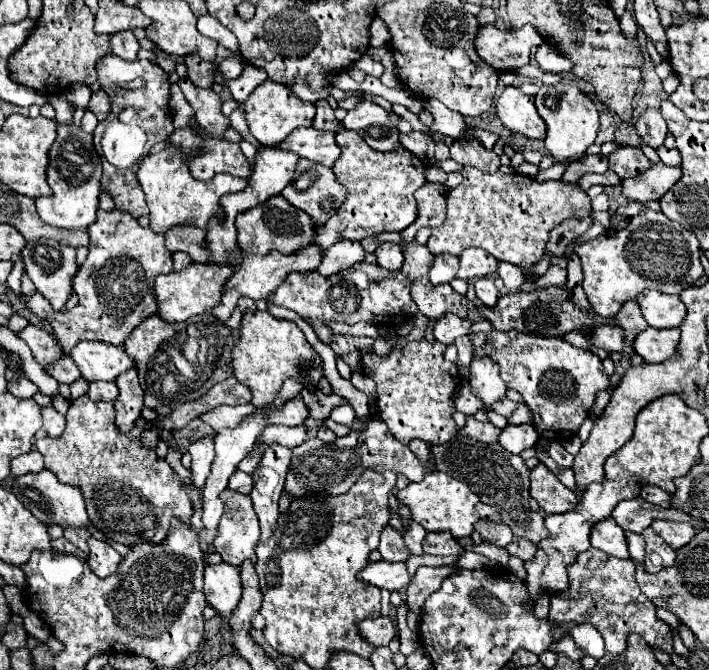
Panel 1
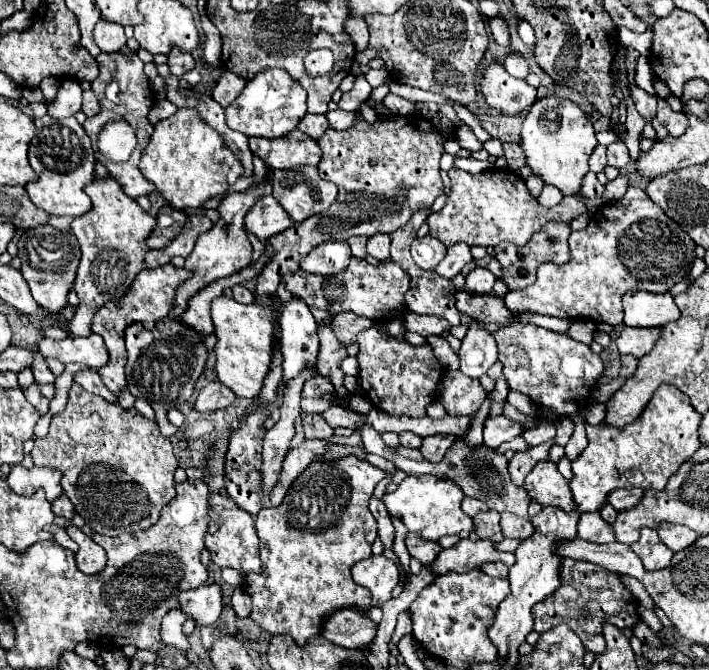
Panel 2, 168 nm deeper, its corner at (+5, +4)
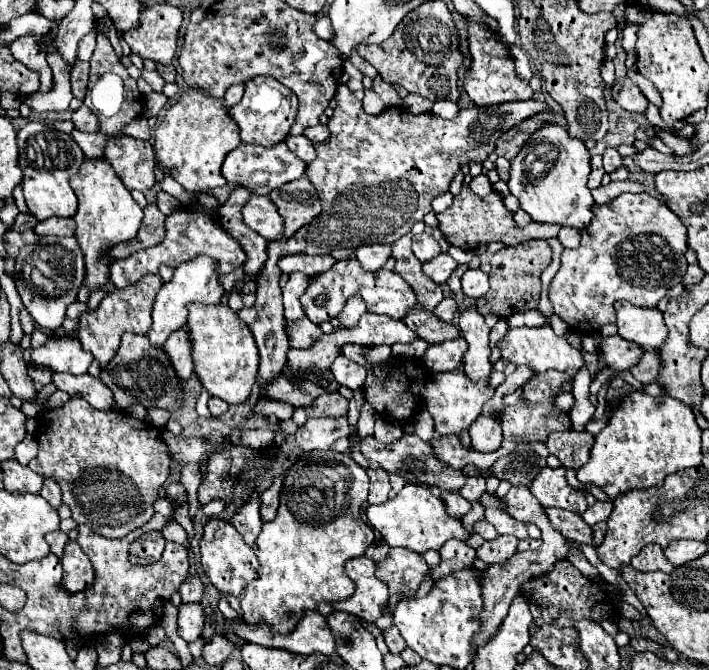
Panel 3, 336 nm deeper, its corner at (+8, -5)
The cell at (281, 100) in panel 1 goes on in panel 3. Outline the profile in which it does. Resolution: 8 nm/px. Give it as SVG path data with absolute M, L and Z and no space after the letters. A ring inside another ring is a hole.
M256 76L246 82L244 98L230 108L230 116L240 126L240 138L246 144L260 144L260 146L274 146L282 142L294 124L294 118L298 114L298 98L282 86L278 80L270 76Z

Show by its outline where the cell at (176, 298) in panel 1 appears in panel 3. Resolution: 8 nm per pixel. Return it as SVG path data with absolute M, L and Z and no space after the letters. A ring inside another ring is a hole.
M148 274L144 278L140 278L140 282L122 288L122 290L114 290L112 294L108 294L96 310L88 310L78 318L78 340L82 344L84 350L92 352L92 356L100 362L100 366L106 366L120 344L120 338L124 332L136 332L136 334L146 334L152 326L152 318L150 318L150 308L154 304L156 292L162 288L160 276L156 274Z

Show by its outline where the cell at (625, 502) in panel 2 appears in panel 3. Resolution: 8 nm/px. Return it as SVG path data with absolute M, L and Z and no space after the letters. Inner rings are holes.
M596 502L594 506L588 506L588 510L582 512L580 516L584 518L584 522L588 522L588 526L594 526L596 522L608 520L610 510L612 510L612 502Z

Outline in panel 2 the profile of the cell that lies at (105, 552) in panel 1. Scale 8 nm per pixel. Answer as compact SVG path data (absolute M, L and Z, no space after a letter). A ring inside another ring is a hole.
M69 525L67 533L71 535L71 539L79 545L79 551L75 553L77 559L77 567L87 573L87 575L95 575L101 573L105 569L107 563L107 555L103 553L103 547L99 547L91 537L87 537L79 527Z

